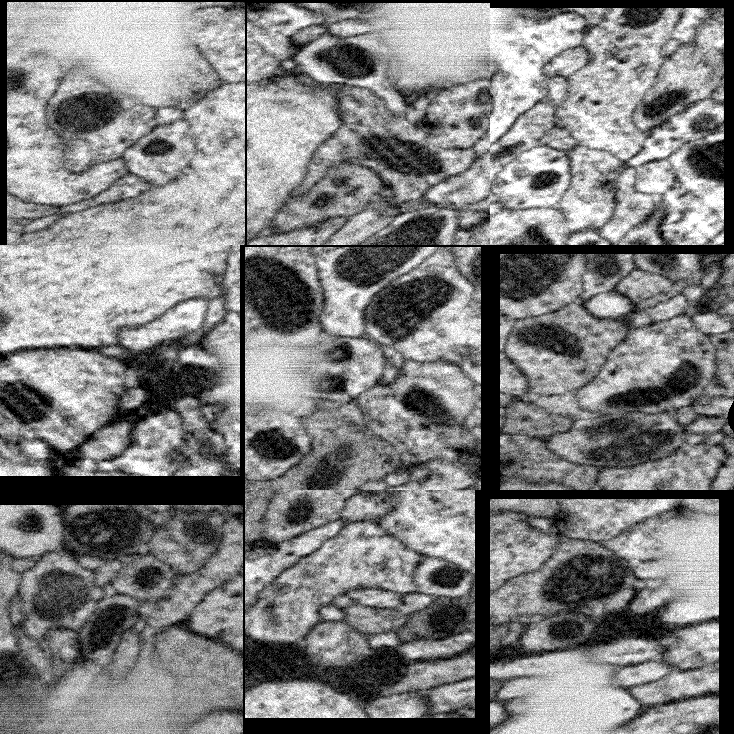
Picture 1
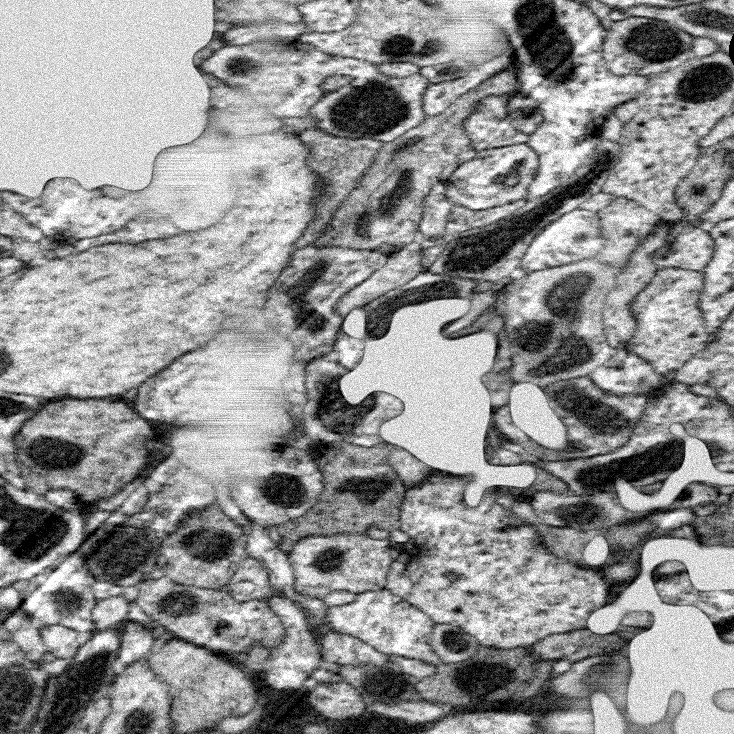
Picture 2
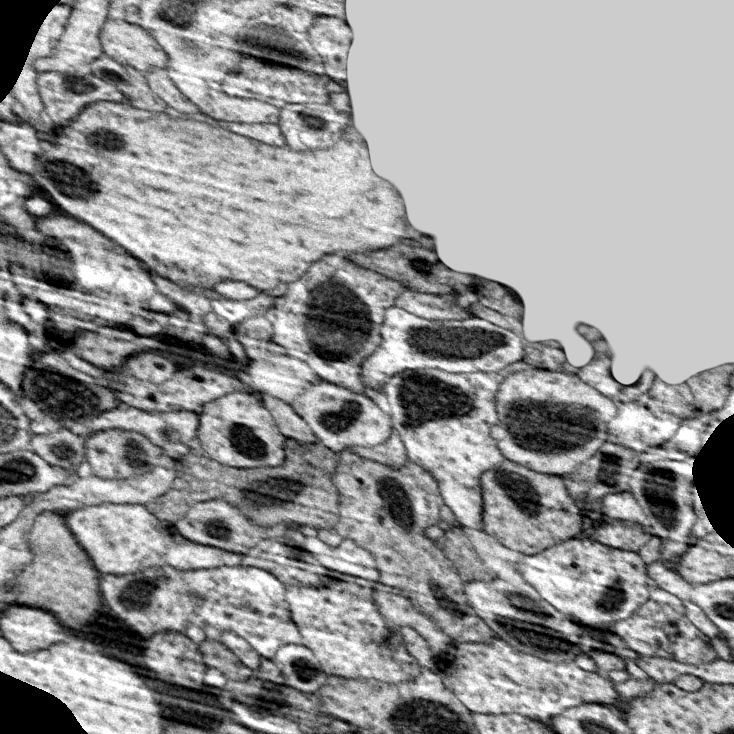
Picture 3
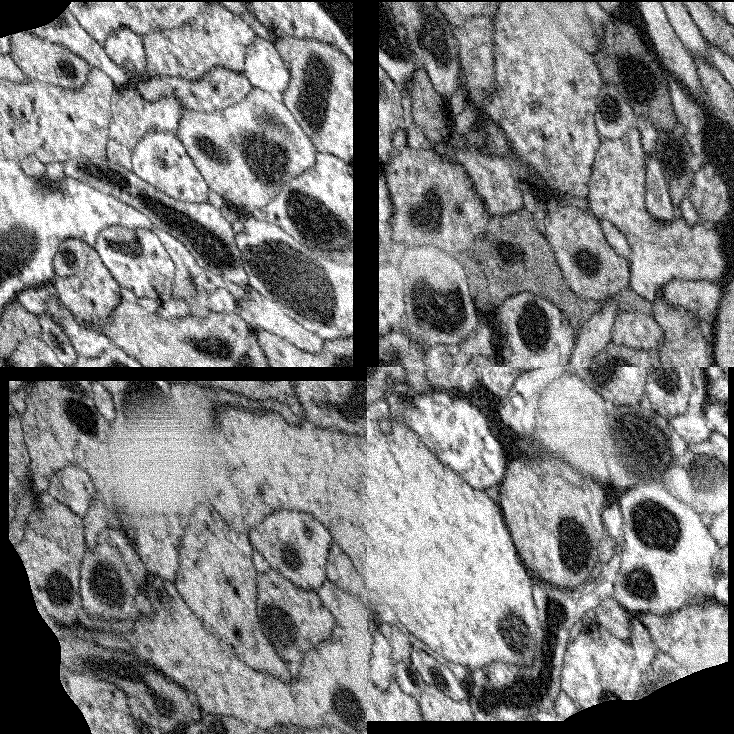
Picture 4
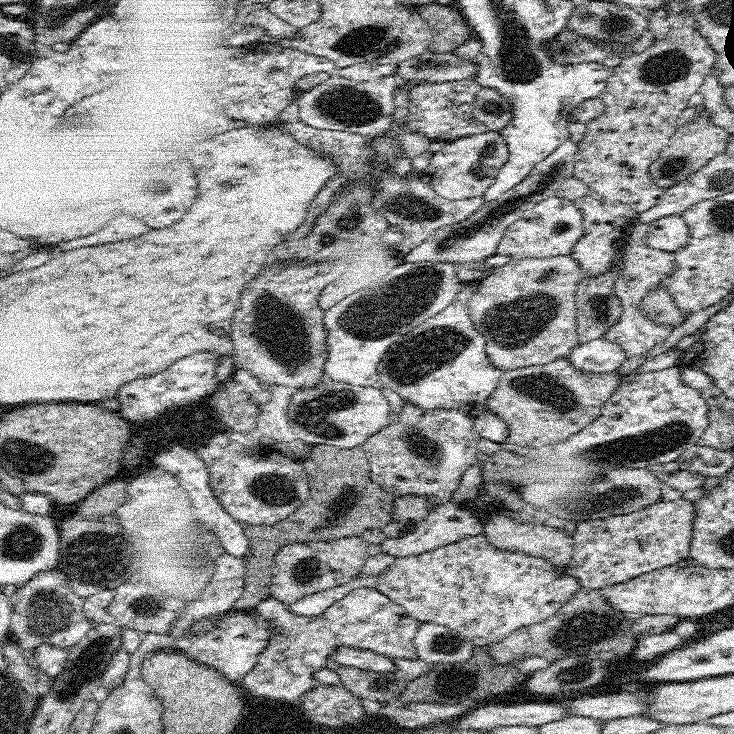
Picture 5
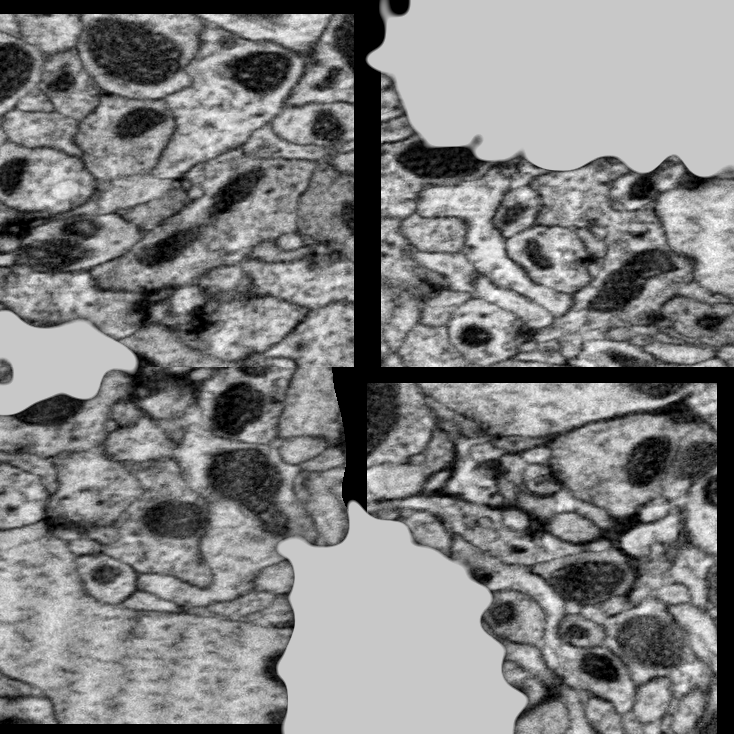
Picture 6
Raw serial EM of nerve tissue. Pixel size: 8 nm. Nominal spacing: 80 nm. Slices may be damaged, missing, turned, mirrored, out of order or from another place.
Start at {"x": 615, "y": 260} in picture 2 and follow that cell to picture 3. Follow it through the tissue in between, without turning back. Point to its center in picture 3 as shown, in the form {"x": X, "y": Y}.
{"x": 648, "y": 423}

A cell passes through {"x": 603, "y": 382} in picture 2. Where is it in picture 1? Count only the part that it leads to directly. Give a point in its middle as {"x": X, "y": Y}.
{"x": 612, "y": 304}

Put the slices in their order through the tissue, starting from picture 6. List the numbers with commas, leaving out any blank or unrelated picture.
6, 3, 1, 5, 4, 2

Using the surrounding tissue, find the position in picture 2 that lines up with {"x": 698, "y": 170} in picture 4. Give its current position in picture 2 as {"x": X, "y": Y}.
{"x": 369, "y": 703}

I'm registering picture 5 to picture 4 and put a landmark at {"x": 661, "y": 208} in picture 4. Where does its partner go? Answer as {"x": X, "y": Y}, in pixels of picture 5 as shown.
{"x": 331, "y": 652}

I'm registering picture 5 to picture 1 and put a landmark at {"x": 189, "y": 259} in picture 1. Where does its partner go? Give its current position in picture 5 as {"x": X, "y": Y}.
{"x": 196, "y": 317}

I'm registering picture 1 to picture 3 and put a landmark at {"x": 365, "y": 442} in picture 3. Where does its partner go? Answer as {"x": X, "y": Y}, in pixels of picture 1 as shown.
{"x": 375, "y": 378}

